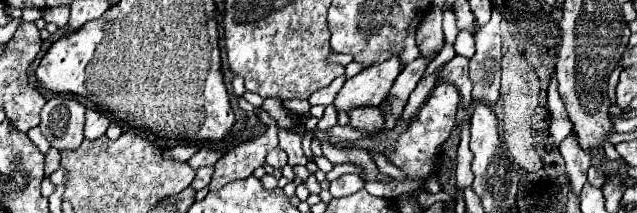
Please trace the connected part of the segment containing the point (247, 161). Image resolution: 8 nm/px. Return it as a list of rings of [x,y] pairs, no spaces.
[[[262,108],[257,109],[255,114],[267,124],[267,130],[261,137],[237,145],[233,151],[229,151],[223,159],[217,161],[209,189],[221,189],[235,179],[249,177],[257,167],[263,165],[267,151],[277,147],[277,124]]]

